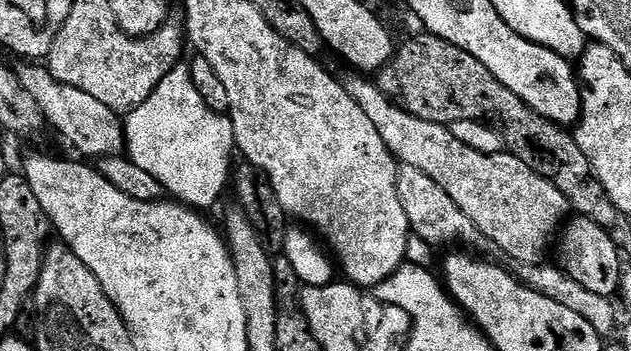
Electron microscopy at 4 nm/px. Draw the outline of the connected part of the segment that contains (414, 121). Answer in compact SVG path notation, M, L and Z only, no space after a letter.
M364 75L354 76L343 78L344 90L362 107L370 123L374 123L378 135L382 135L382 143L386 143L400 165L409 164L434 179L462 213L474 221L482 235L498 245L504 257L513 257L513 262L521 265L538 265L545 260L548 244L551 241L553 244L570 213L568 201L554 183L530 171L513 153L482 155L482 151L466 147L466 143L454 139L449 126L426 123L426 119L410 115L389 101L375 80L367 81L369 78Z

